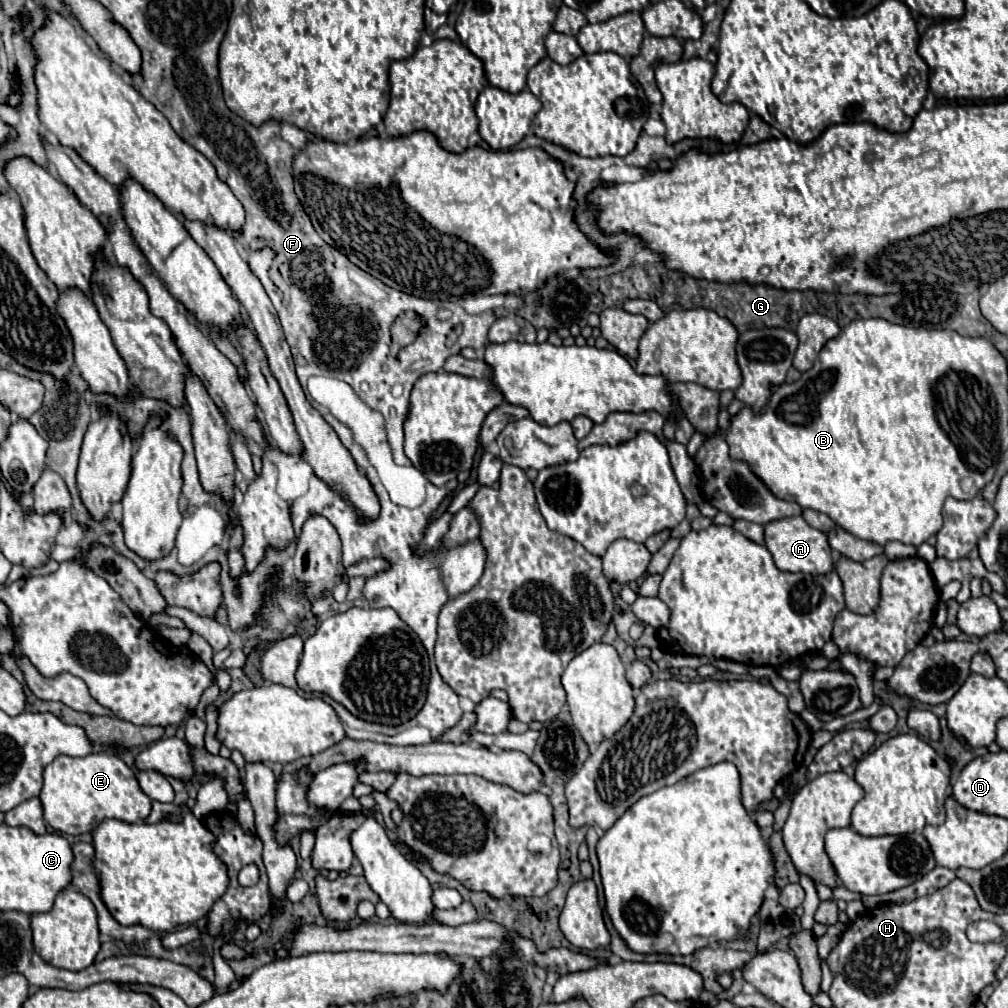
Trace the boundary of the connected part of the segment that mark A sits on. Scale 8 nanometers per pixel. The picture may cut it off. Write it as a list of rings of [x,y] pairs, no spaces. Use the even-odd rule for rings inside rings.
[[[802,516],[780,518],[776,522],[768,522],[764,526],[764,544],[774,556],[774,562],[780,570],[786,572],[806,572],[806,574],[826,574],[834,570],[832,550],[828,546],[826,534],[808,526]]]

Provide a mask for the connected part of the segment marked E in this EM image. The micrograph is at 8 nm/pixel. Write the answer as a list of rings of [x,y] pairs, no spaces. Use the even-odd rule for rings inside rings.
[[[94,752],[82,758],[58,756],[44,770],[44,788],[40,792],[40,800],[44,806],[44,820],[58,832],[64,834],[86,834],[92,832],[102,820],[116,818],[122,822],[142,822],[148,818],[152,810],[152,800],[142,792],[136,772],[124,764],[122,758],[108,752]]]

